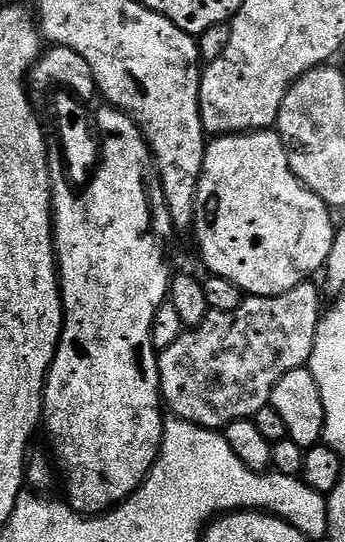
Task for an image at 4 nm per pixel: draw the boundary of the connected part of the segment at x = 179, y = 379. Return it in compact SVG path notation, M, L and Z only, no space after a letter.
M306 281L295 285L295 289L291 289L286 295L272 295L271 297L247 297L239 305L239 309L231 309L230 311L210 311L209 316L203 320L197 327L191 327L182 330L180 337L177 338L167 350L160 352L157 357L157 368L159 369L159 381L161 382L161 397L166 408L173 410L172 414L176 418L194 423L200 427L206 427L208 431L221 431L233 422L241 420L252 420L255 413L259 413L259 409L270 406L269 398L275 389L275 385L287 373L291 373L291 369L296 367L304 367L308 364L313 346L315 345L315 333L318 325L321 324L321 316L323 314L323 306L321 307L322 292L313 284L313 281Z

